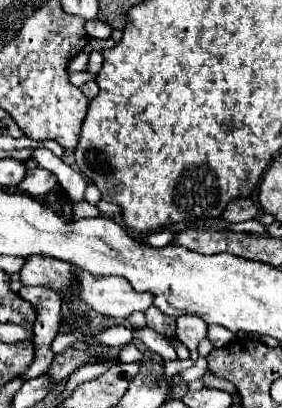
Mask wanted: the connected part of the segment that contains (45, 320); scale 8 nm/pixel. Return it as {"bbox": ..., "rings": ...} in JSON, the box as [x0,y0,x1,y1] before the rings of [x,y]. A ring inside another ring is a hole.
{"bbox":[19,285,61,381],"rings":[[[23,285],[19,295],[37,309],[37,321],[33,325],[35,359],[29,365],[29,369],[21,375],[23,381],[29,381],[29,379],[45,375],[45,371],[49,369],[49,365],[53,361],[53,353],[51,353],[49,345],[51,345],[53,337],[57,335],[59,321],[61,321],[61,295],[45,285],[37,285],[37,287]]]}

